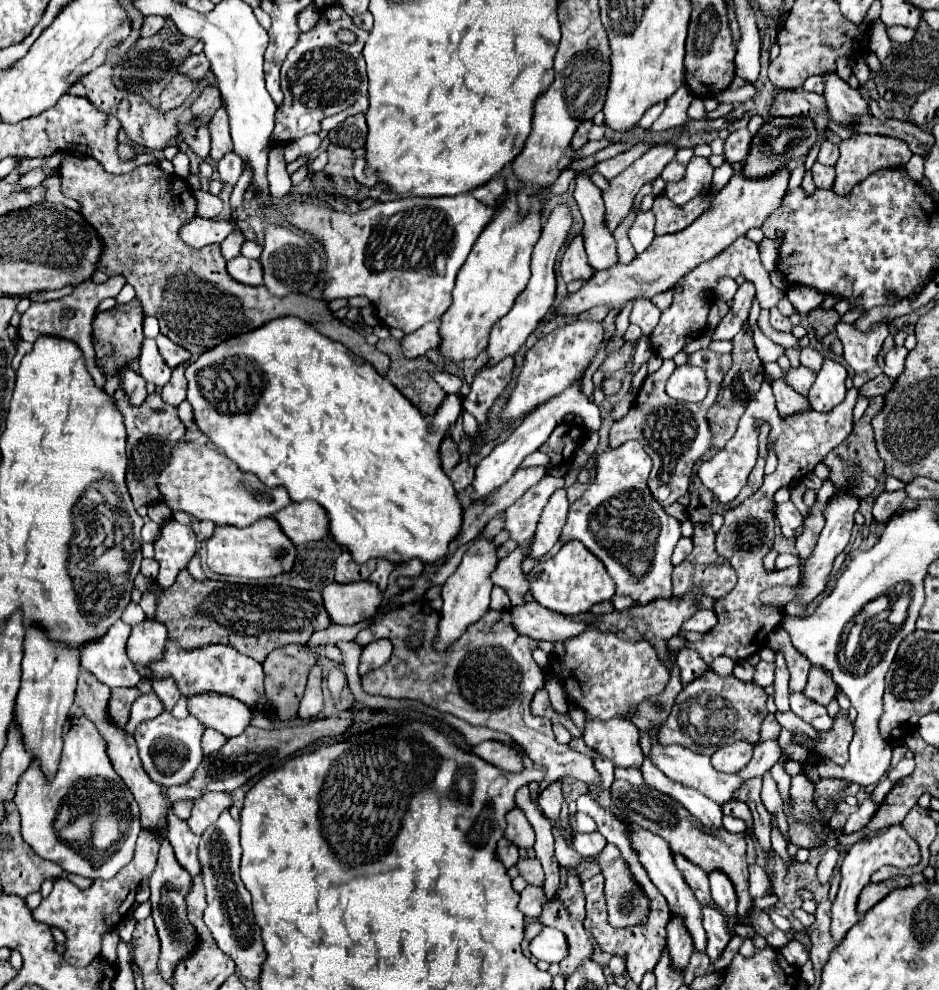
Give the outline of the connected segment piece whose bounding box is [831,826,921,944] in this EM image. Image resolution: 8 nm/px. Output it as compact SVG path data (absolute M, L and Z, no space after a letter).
M889 826L889 830L883 836L869 838L869 840L859 840L853 844L841 864L841 886L837 892L837 898L831 908L831 938L835 944L839 944L849 928L859 922L857 914L857 900L861 890L869 884L869 878L873 872L877 872L881 866L895 866L895 868L911 868L921 862L921 854L917 848L917 842L907 836L907 832L901 826Z

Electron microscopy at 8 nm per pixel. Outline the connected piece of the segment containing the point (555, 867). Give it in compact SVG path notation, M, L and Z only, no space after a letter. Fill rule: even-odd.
M521 786L515 794L515 808L523 808L527 814L529 824L535 828L535 854L545 870L545 886L543 890L547 896L553 894L553 890L559 884L559 864L553 854L553 834L551 834L551 822L541 814L541 810L531 802L529 788Z

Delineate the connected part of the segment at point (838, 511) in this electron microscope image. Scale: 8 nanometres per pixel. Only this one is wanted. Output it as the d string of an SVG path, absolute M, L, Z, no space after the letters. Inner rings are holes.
M839 490L835 492L835 496L827 502L827 508L825 508L825 528L817 540L817 546L813 550L813 554L809 556L809 562L805 562L801 566L801 580L795 588L787 588L787 586L775 586L775 588L769 588L765 592L761 592L761 604L765 606L779 606L779 608L785 608L787 604L791 602L799 602L799 604L809 604L813 602L815 596L819 596L829 580L829 574L831 574L831 566L833 566L833 560L839 552L845 550L845 546L849 544L849 538L851 538L851 530L853 530L853 514L857 512L859 508L859 502L855 496L849 496L847 492Z

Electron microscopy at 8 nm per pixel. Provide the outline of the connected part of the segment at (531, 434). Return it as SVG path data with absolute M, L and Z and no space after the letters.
M577 380L577 384L573 384L573 388L567 388L567 392L561 392L561 396L553 396L553 400L549 400L549 404L541 404L541 408L537 408L537 412L531 412L523 422L521 426L515 428L515 432L507 438L507 442L499 444L493 448L493 452L483 458L475 470L475 480L471 482L471 502L479 502L479 500L485 500L487 496L491 496L499 486L503 486L511 476L513 472L517 470L517 466L523 462L525 456L533 454L541 444L545 444L545 440L551 436L553 428L557 424L563 422L563 418L567 414L573 414L573 416L579 416L583 418L585 426L593 432L599 430L601 426L601 416L599 416L599 408L589 402L589 398L583 394L581 390L581 380Z

